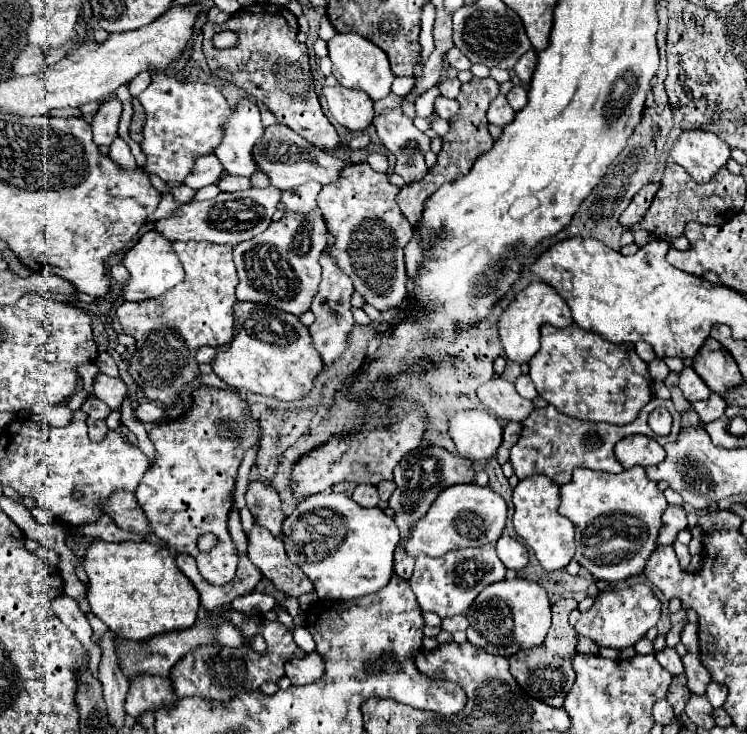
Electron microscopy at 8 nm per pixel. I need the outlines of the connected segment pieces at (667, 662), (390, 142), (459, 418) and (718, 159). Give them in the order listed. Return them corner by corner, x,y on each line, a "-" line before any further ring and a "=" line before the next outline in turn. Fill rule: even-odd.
665,647
663,651
655,653
655,657
657,657
657,661
659,661
671,675
681,675
681,673
683,673
683,663
681,663
681,657
677,655
675,649
=
385,109
373,119
377,135
387,151
395,155
393,173
401,175
405,183
419,181
429,171
425,165
425,153
431,139
417,131
413,121
403,115
401,109
=
461,411
449,421
449,435
461,457
469,461
491,459
499,445
503,427
485,411
=
683,133
671,149
671,161
681,165
697,183
709,183
729,161
729,145
713,133

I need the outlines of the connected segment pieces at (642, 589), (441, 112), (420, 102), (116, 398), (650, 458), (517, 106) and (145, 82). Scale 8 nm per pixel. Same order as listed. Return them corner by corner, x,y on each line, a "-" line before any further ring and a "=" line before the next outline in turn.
637,583
617,591
605,591
597,597
597,603
581,613
581,619
575,625
575,631
583,637
589,637
597,647
613,647
617,651
633,647
645,633
657,625
661,615
661,603
655,597
653,589
645,583
=
439,97
437,101
435,101
435,113
441,117
441,119
451,119
455,113
459,111
459,103
455,101
455,99
443,99
443,97
=
437,85
431,87
429,91
425,91
425,93
415,101
415,105
417,105
417,115
419,115
419,117
429,117
429,115
433,113
433,101
435,101
437,97
439,97
=
99,373
93,383
93,393
97,399
105,401
113,411
117,411
121,407
123,397
127,395
127,387
121,379
113,379
113,377
=
645,435
623,437
615,445
615,455
625,469
631,469
635,465
649,467
649,465
657,465
665,459
663,447
655,439
645,437
=
523,85
519,87
513,87
507,95
507,101
509,105
515,109
515,111
521,111
525,105
527,105
527,89
=
149,71
139,73
139,75
129,83
130,95
137,98
140,93
143,93
143,91
149,87
149,83
151,83
151,75
149,75

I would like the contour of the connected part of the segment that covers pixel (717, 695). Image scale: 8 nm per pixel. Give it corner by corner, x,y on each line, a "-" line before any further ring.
711,681
711,683
707,685
707,693
705,693
705,695
707,695
709,703
717,709
717,707
721,707
721,705
725,703
725,699
727,699
727,689
725,689
725,685

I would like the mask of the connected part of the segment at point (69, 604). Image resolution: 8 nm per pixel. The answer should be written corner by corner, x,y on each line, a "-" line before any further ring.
59,595
55,601
53,601
53,611
57,613
57,617
61,619
61,623
71,629
75,633
75,637
83,643
83,647
89,651
89,657
91,657
91,665
97,665
99,659
101,659
101,649
91,641
91,625
85,617
85,613
77,607
77,603
67,597
67,595

